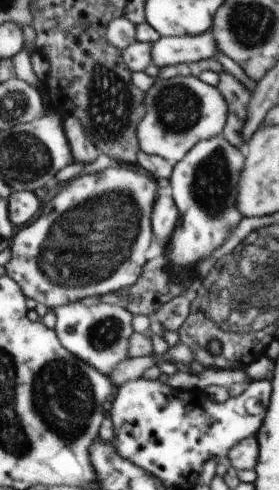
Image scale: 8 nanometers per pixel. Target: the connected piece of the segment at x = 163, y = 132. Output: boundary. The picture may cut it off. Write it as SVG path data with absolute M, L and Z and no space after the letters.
M180 76L167 80L156 77L156 82L145 94L147 95L147 114L139 123L138 139L139 149L146 155L161 157L174 165L182 161L199 142L218 137L226 127L230 109L227 106L226 97L218 87L210 86L198 77Z

